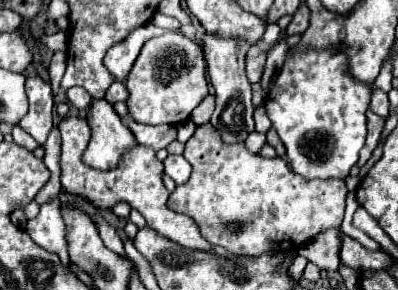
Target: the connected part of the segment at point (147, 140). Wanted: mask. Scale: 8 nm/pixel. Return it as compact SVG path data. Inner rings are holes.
M130 121L128 127L140 145L152 147L154 151L168 147L176 139L176 127L174 125L142 125L142 123Z

